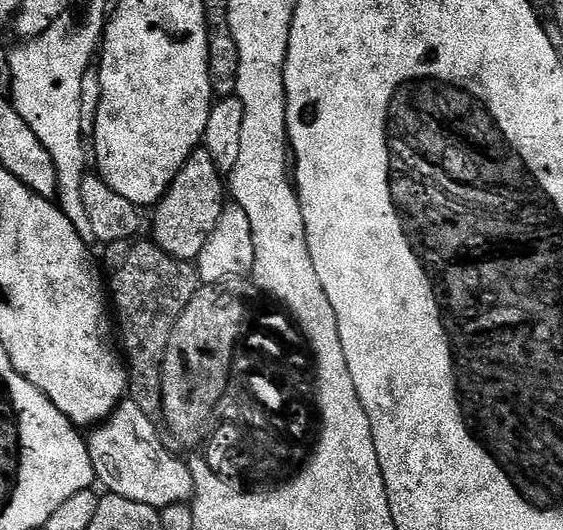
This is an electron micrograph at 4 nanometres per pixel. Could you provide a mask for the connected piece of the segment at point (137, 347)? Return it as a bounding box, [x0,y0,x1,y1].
[102,237,198,421]

